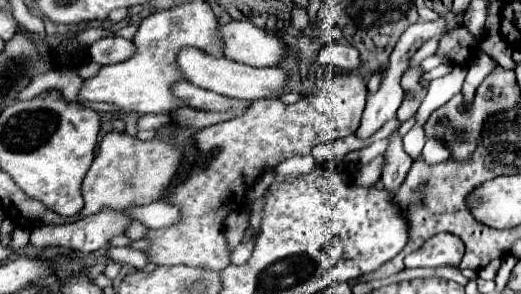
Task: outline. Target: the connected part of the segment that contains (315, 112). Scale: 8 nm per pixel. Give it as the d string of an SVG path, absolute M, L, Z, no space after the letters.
M343 73L343 75L335 75L333 79L323 77L311 89L311 93L303 95L303 99L293 105L279 105L279 101L273 101L273 99L253 101L243 115L201 129L195 135L199 157L193 163L187 179L181 181L169 195L169 203L181 209L181 215L183 215L181 223L171 229L157 229L147 233L147 239L151 239L151 247L147 249L149 261L153 261L155 265L193 265L193 267L213 269L213 271L225 269L231 261L229 261L229 251L223 235L223 221L233 209L241 207L251 183L263 171L271 171L291 155L307 155L319 143L331 143L337 137L347 137L355 133L361 121L361 113L365 109L365 97L367 97L365 79L357 77L355 73Z

